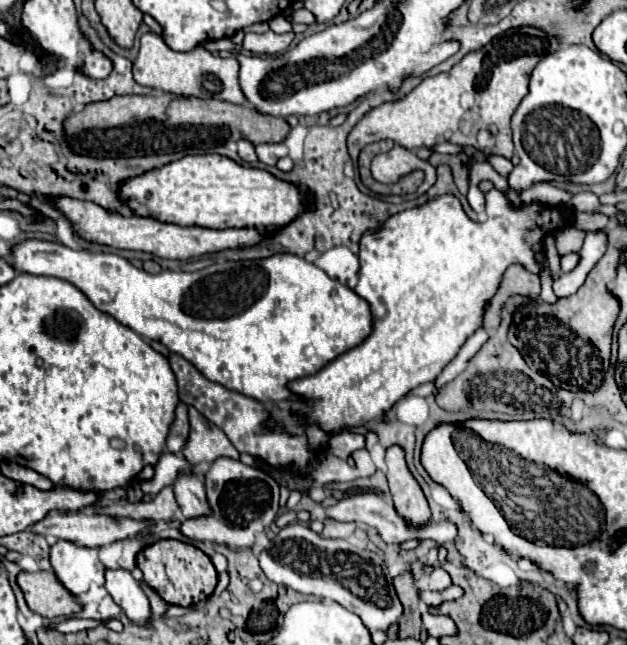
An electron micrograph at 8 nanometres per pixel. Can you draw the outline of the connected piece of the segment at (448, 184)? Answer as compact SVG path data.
M440 166L440 168L438 168L438 180L436 180L436 184L428 190L428 198L432 200L432 198L436 198L436 196L444 196L444 194L452 194L452 196L456 196L456 198L462 202L464 212L466 212L472 220L478 220L478 214L468 206L466 196L462 196L462 194L458 192L458 188L454 186L454 180L452 180L450 170L448 170L446 166Z

